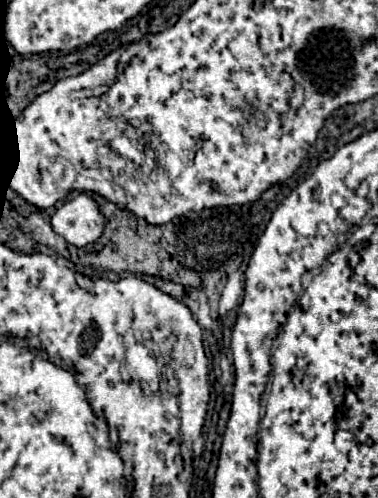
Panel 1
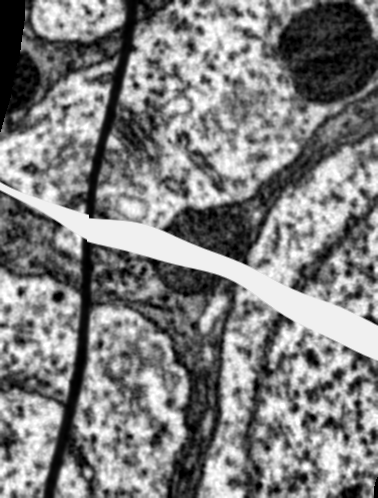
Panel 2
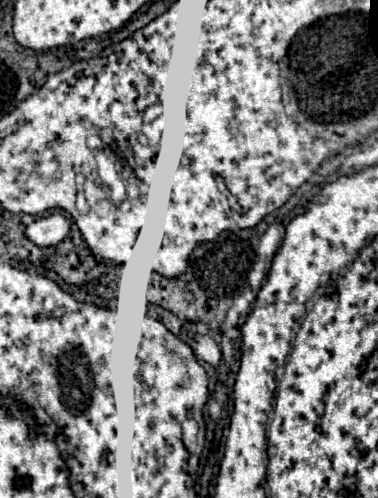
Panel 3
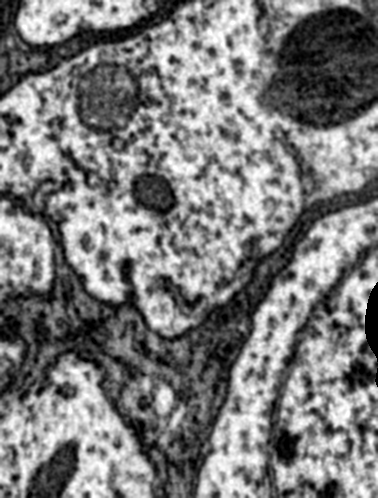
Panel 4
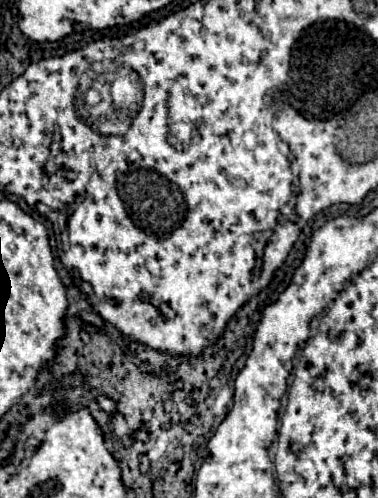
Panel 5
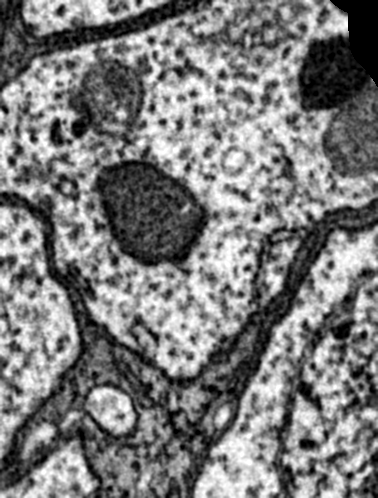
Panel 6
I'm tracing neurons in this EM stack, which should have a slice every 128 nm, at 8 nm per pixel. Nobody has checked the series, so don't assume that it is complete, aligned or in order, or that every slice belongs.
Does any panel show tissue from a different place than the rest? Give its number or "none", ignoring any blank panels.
none

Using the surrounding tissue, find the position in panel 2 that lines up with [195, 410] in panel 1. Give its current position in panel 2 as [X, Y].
[179, 416]

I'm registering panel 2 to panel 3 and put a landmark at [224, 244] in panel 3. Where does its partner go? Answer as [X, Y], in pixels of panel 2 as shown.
[211, 233]

